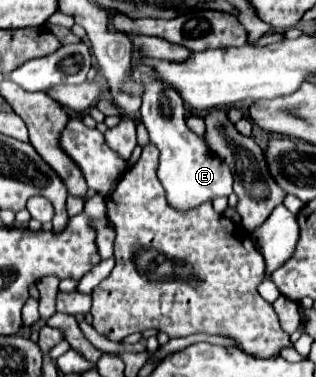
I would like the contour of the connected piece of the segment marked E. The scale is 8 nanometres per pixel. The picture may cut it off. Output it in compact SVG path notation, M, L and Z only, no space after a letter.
M132 52L132 66L134 70L138 70L138 78L142 78L142 82L146 82L146 94L142 96L142 108L140 108L140 120L144 122L148 134L150 134L150 142L160 150L160 164L158 164L158 180L166 192L166 200L168 204L178 210L178 212L188 212L194 210L198 206L202 206L204 202L212 202L220 196L230 196L232 194L232 172L226 166L226 162L222 162L222 158L218 154L214 154L208 146L206 140L200 138L198 134L194 134L188 124L186 124L186 112L184 112L184 102L182 98L178 98L176 90L170 90L170 86L162 86L162 82L154 82L154 78L150 76L150 70L146 70L146 66L140 64L142 54L140 52Z

